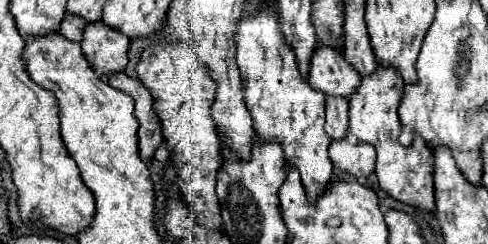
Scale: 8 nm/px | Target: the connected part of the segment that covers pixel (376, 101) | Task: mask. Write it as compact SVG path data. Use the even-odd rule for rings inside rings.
M379 66L373 76L361 80L361 88L349 98L349 134L355 136L359 142L373 144L377 152L375 174L381 190L385 190L391 198L415 206L423 212L435 210L435 196L433 196L433 154L417 136L413 146L405 148L399 144L401 122L397 116L397 108L403 96L403 78L397 74L395 68Z

